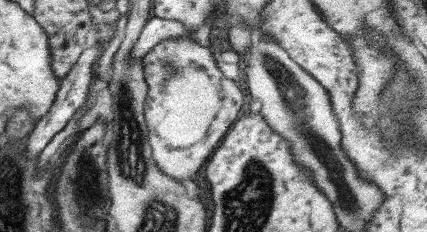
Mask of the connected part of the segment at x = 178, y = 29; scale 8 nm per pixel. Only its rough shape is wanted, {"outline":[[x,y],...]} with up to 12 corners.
{"outline":[[151,17],[131,47],[142,61],[151,47],[187,35],[180,21]]}

